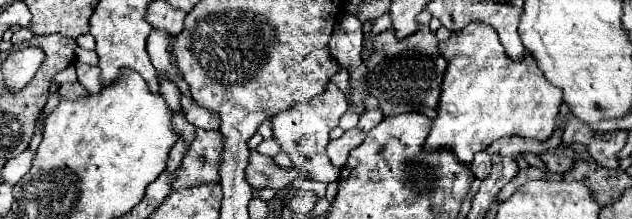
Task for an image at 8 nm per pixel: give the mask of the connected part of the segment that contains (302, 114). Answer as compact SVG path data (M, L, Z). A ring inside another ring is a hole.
M329 82L327 90L321 96L315 96L307 104L295 104L271 118L271 130L273 138L289 154L295 168L301 168L311 174L311 180L319 182L335 182L339 178L339 168L333 168L329 162L329 156L325 154L325 148L329 144L329 132L339 124L339 118L347 112L347 100L343 92Z

